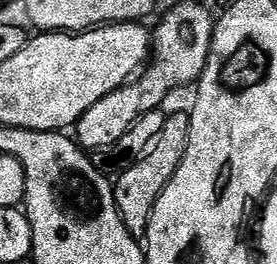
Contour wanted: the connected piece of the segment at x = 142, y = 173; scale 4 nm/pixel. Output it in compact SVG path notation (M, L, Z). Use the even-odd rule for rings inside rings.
M184 110L167 114L164 121L164 129L160 129L160 137L156 145L136 165L126 168L113 180L114 196L116 197L116 209L124 221L127 229L134 233L135 239L145 240L148 221L152 217L152 209L164 193L168 181L180 169L180 161L184 161L184 153L188 149L188 137L190 136L190 116Z

